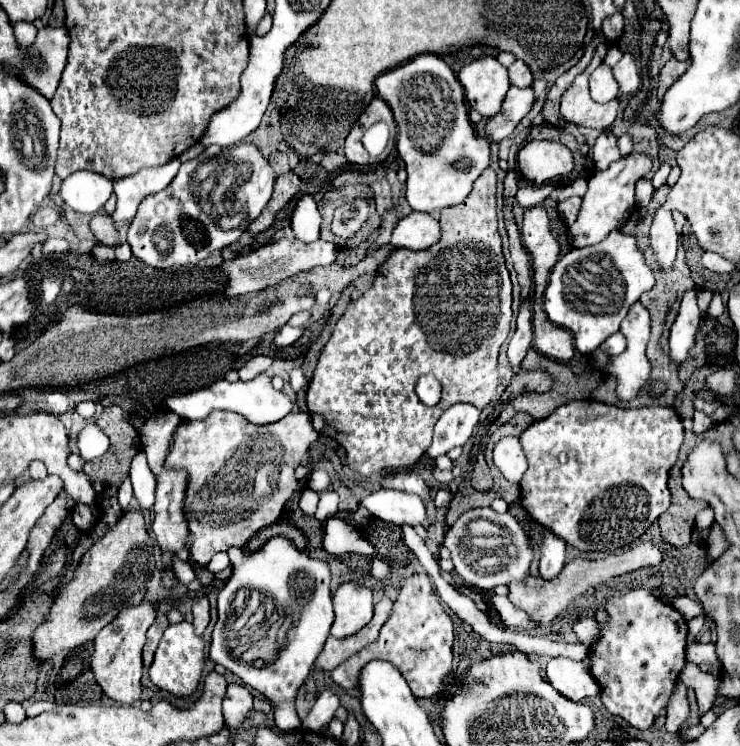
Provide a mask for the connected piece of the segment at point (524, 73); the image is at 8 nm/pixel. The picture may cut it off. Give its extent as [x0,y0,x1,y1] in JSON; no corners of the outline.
[509,59,533,87]

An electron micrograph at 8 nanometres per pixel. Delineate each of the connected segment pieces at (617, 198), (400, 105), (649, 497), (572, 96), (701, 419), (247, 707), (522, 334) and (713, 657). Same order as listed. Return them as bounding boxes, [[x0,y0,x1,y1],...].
[[569,153,651,247],[375,55,489,213],[519,399,683,551],[561,43,619,129],[693,411,713,433],[223,685,253,727],[509,297,533,373],[687,643,719,667]]

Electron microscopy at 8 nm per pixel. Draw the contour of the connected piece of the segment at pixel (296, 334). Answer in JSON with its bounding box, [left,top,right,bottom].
[273,327,303,347]

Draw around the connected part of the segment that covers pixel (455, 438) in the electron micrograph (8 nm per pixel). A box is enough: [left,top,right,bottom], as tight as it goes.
[427,403,479,459]

